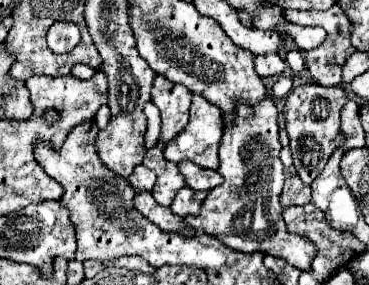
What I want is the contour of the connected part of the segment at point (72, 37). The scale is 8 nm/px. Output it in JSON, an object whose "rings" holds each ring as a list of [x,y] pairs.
{"rings":[[[57,21],[47,31],[47,43],[55,53],[69,53],[75,45],[79,45],[79,41],[79,27],[71,21]]]}

